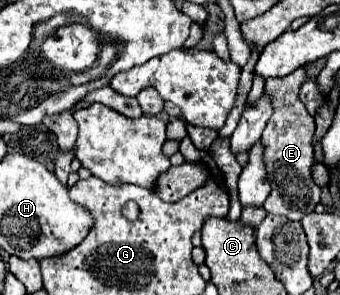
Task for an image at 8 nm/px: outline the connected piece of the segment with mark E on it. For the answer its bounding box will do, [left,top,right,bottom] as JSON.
[262,66,320,220]

